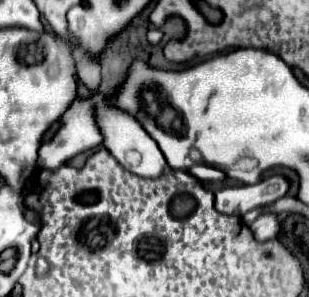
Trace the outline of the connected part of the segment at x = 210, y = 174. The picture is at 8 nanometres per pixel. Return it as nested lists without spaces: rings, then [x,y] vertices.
[[[191,166],[189,168],[189,172],[195,176],[195,178],[199,178],[201,182],[213,182],[213,180],[223,180],[225,178],[225,174],[221,172],[221,170],[215,170],[215,168],[211,168],[211,166]]]

